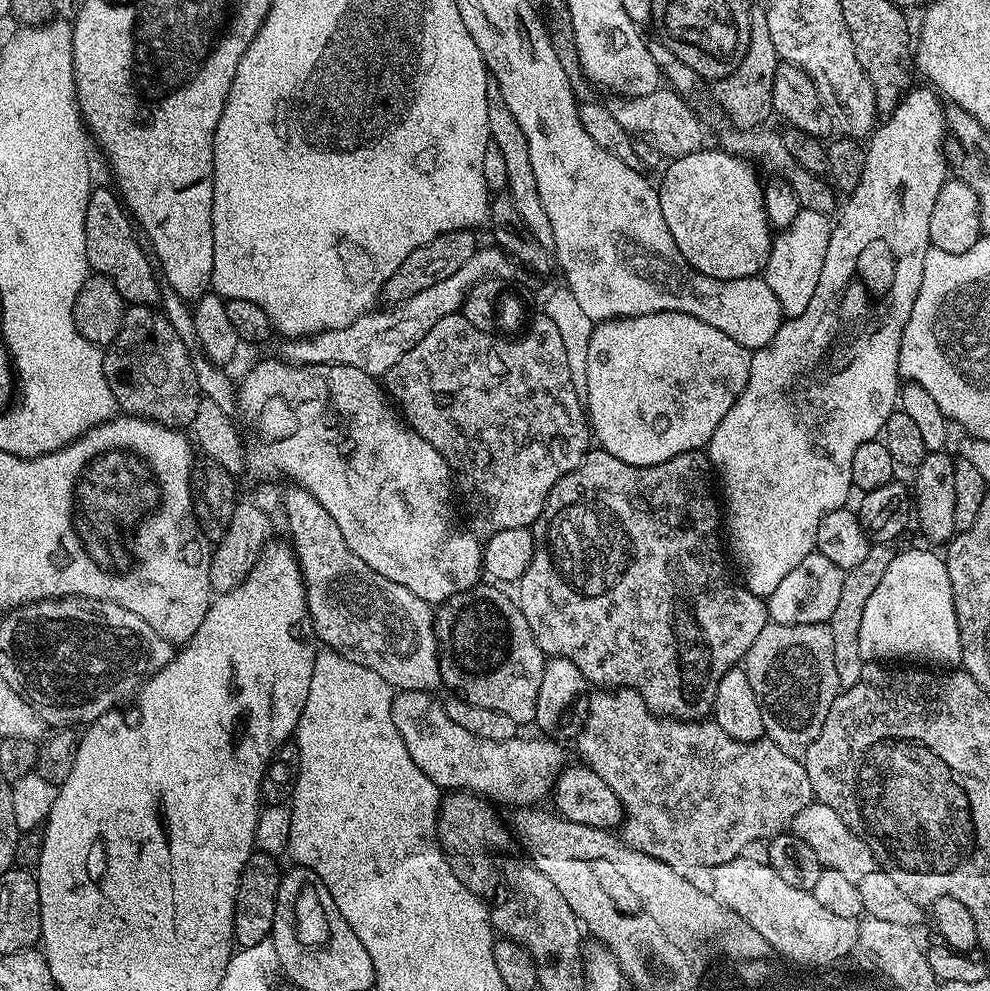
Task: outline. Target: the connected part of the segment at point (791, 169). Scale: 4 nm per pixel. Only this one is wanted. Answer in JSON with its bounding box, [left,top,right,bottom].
[719,126,838,216]

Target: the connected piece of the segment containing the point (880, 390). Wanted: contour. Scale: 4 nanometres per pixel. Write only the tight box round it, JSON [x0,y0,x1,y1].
[706,87,949,598]

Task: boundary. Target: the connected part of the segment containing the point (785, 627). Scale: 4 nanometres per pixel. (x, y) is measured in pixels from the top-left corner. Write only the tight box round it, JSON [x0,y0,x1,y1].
[742,622,842,758]

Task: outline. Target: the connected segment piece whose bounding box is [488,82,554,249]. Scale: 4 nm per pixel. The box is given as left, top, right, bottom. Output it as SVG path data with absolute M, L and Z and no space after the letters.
M495 82L488 86L488 135L491 143L502 150L502 159L506 162L508 186L506 195L513 200L519 223L525 224L527 235L540 243L543 248L551 249L554 234L550 230L550 218L546 218L546 206L542 206L542 197L538 195L538 182L534 182L534 166L530 164L530 146L526 146L526 134L518 126L518 118L510 114L506 102Z

